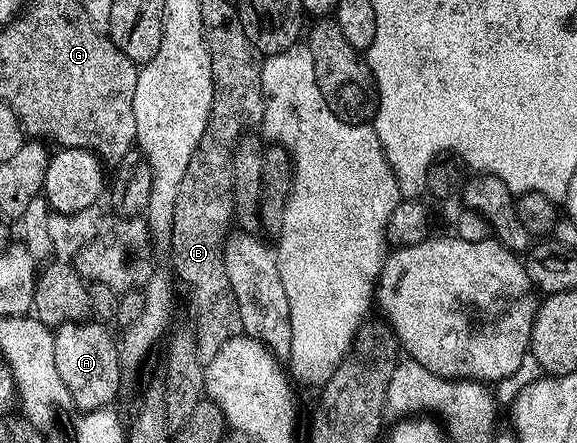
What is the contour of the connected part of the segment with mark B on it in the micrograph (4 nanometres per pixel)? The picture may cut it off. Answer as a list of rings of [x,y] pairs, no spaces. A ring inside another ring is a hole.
[[[203,139],[190,157],[190,166],[182,185],[178,185],[178,201],[172,214],[172,267],[188,286],[188,303],[196,322],[195,342],[201,356],[211,357],[227,341],[241,334],[240,314],[230,287],[224,264],[224,244],[234,227],[236,193],[232,175],[232,158],[236,145],[218,143],[218,139]]]

